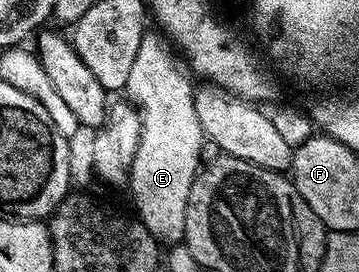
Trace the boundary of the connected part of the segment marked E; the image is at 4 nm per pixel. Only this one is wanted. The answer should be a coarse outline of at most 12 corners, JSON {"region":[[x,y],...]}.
{"region":[[144,31],[125,89],[140,116],[129,189],[175,246],[205,140],[193,78]]}

